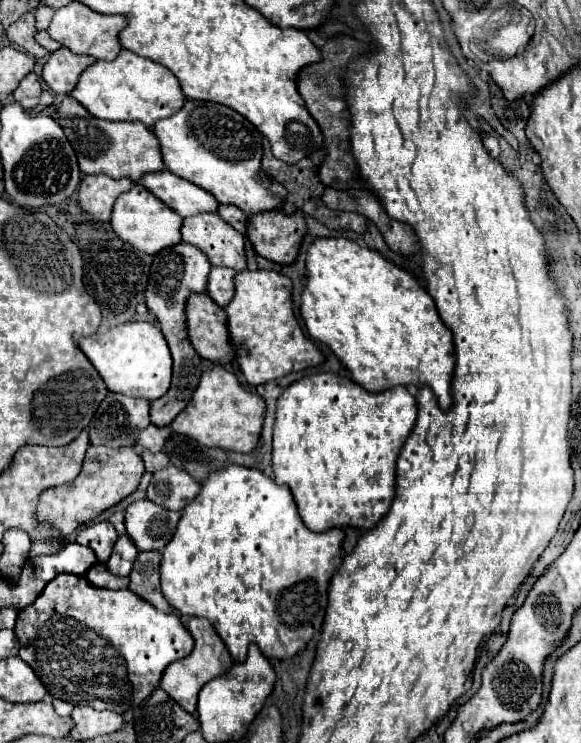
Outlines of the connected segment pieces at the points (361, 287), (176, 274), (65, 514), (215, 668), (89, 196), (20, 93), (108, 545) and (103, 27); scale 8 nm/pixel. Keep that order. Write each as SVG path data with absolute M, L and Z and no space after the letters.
M315 237L307 249L307 283L301 293L301 317L307 333L327 345L337 359L349 369L351 379L367 391L385 391L397 385L429 385L439 399L441 409L451 405L451 377L455 367L455 349L451 331L441 323L435 301L431 295L409 275L391 261L383 259L369 247L359 247L349 239Z
M177 243L173 247L167 247L167 249L159 251L153 259L151 273L149 273L149 285L145 291L145 303L157 315L157 321L161 325L161 331L167 339L167 345L169 345L171 357L173 357L171 387L163 397L159 397L151 403L151 423L155 427L167 427L175 419L175 415L187 407L193 387L197 387L197 379L205 367L205 361L197 355L197 351L191 347L191 343L187 339L183 309L185 309L185 301L187 301L189 293L205 291L209 271L211 271L209 259L203 255L201 249L197 249L189 243Z
M89 447L81 473L65 485L51 487L51 491L45 491L37 505L37 515L41 521L53 523L53 527L63 535L69 537L79 525L95 519L101 511L113 507L123 497L133 493L145 473L145 467L141 463L141 455L135 447Z
M189 617L185 621L185 627L191 633L191 637L195 639L195 647L193 647L193 651L191 651L189 657L171 663L165 669L163 679L161 679L161 689L165 689L185 711L195 713L199 689L207 681L211 681L213 677L219 677L221 673L229 671L229 667L233 665L233 659L231 659L225 643L221 643L221 637L217 637L217 633L213 631L213 625L207 619L203 619L203 617Z
M85 175L79 185L79 205L99 221L109 221L117 195L129 191L131 179L111 179L107 175Z
M29 73L19 83L19 87L13 91L13 99L15 101L21 101L23 97L39 97L39 95L41 95L41 83L37 81L37 75L35 73Z
M107 521L93 523L93 525L85 527L83 531L79 531L79 535L77 535L77 543L91 547L95 551L97 559L103 559L103 561L109 559L115 541L117 541L117 531Z
M71 1L69 5L55 11L47 33L51 39L59 41L63 47L71 49L77 55L91 55L95 59L113 61L117 57L117 53L121 51L121 45L117 41L117 33L125 27L125 23L127 21L123 15L101 15L101 13L95 13L77 1Z

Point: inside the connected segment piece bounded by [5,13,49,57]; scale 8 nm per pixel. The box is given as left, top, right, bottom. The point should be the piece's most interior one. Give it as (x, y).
(21, 32)

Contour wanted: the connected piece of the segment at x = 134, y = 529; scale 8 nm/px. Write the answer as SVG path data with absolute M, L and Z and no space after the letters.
M149 499L131 503L125 511L125 529L139 551L161 551L177 527L181 513L167 511Z

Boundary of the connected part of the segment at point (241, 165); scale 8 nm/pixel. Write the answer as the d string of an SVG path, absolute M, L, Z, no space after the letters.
M187 99L171 117L161 119L153 127L161 145L165 169L209 191L219 203L235 205L245 213L277 209L285 197L285 189L267 179L261 171L261 133L237 111L209 101Z

